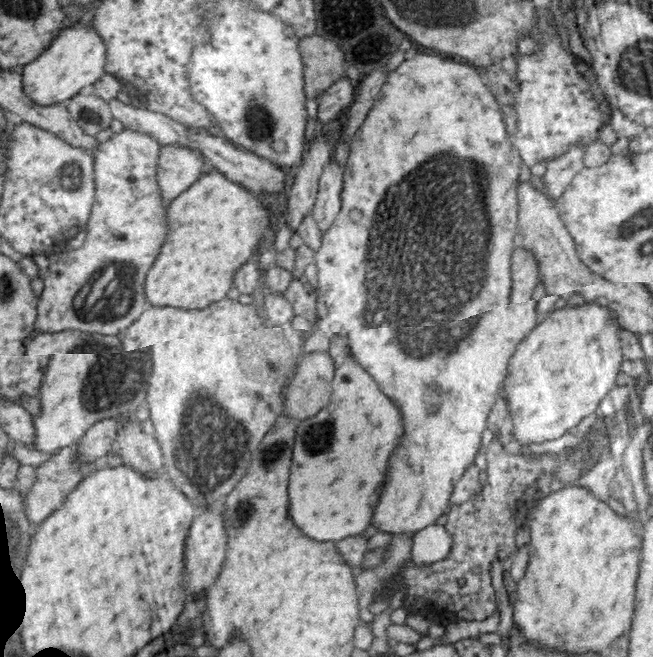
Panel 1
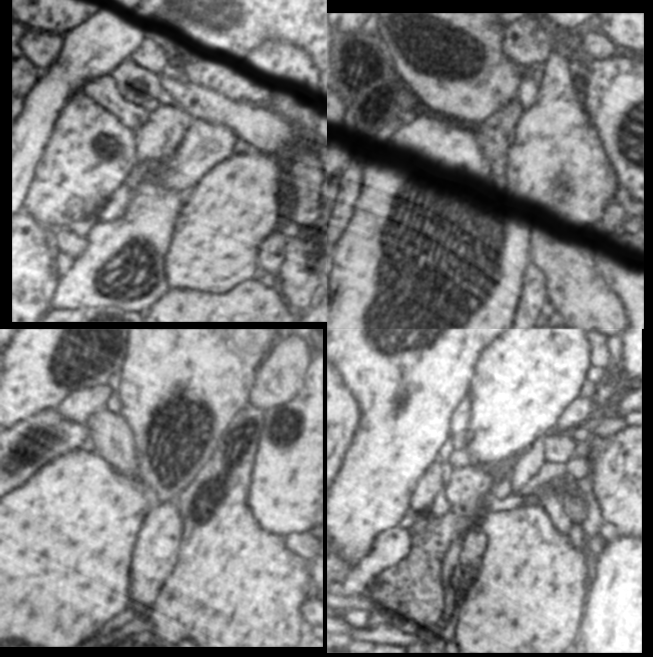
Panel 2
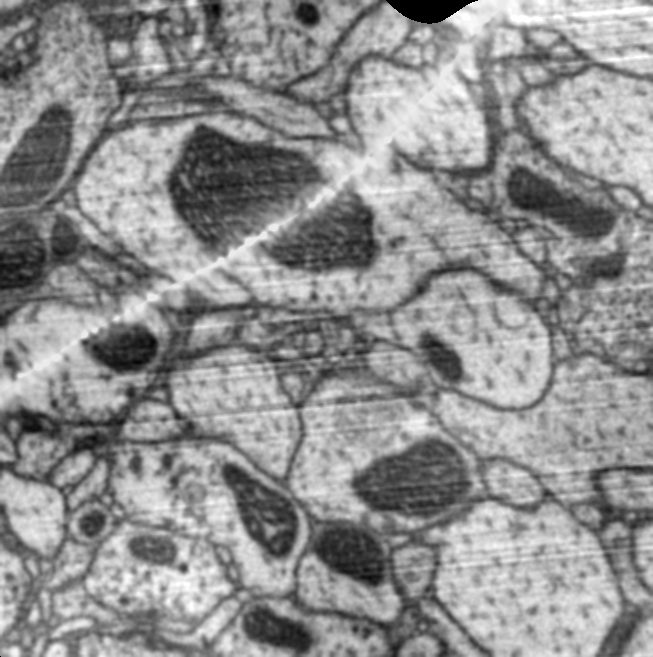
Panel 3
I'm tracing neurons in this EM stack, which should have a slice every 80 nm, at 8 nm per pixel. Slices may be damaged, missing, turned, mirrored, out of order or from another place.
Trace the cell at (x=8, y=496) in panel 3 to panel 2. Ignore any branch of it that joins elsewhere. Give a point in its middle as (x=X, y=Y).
(x=96, y=49)

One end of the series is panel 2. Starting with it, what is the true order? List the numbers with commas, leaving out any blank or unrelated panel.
2, 1, 3

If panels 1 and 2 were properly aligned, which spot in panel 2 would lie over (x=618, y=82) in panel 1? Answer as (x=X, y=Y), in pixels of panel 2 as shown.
(x=623, y=149)

